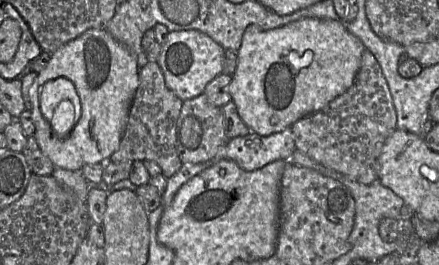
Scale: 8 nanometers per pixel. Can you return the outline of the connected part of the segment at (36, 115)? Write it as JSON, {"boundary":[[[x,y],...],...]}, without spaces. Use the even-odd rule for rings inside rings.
{"boundary":[[[88,29],[77,38],[64,44],[51,54],[46,68],[38,73],[29,92],[32,103],[32,121],[35,126],[35,139],[41,151],[50,159],[57,168],[65,170],[81,170],[84,165],[101,163],[118,149],[124,134],[129,111],[139,85],[139,71],[133,54],[127,47],[119,43],[107,29]],[[58,77],[65,77],[73,82],[81,103],[81,115],[71,132],[65,138],[55,135],[49,122],[43,117],[40,110],[40,89],[42,86]]]}

